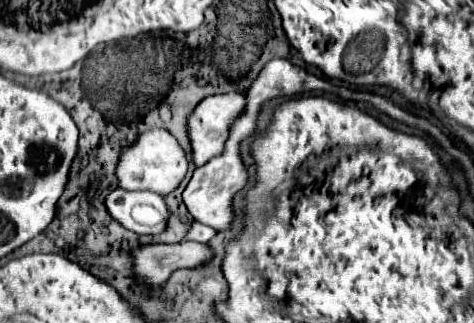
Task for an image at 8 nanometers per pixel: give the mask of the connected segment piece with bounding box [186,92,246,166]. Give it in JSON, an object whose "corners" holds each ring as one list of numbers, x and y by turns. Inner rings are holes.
{"corners":[[226,92,226,94,214,94,204,98,202,102,198,102,198,106,192,110,186,126,188,126,188,138,190,138,190,146,192,146,192,158,196,166,206,164,210,158,214,158,216,154,220,154,224,150,224,142,226,142,226,134,230,130,230,124,234,122,234,118,244,110,244,96,238,92]]}

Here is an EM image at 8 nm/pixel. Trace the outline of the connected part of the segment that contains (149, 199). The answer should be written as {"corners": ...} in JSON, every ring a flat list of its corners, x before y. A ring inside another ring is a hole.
{"corners":[[116,188,112,190,108,196,106,196,106,208,110,210,110,216,120,222,126,230,132,230,136,234,160,234,164,228,166,228,166,220,168,220,168,208,162,200,160,194,154,194,154,192,148,192,148,190,138,190,138,192,128,192,128,190,122,190,122,188],[136,204,148,204,152,208,156,208,160,214,162,214,162,222,158,226,142,226,138,222,132,220,130,216,130,210,136,206]]}

